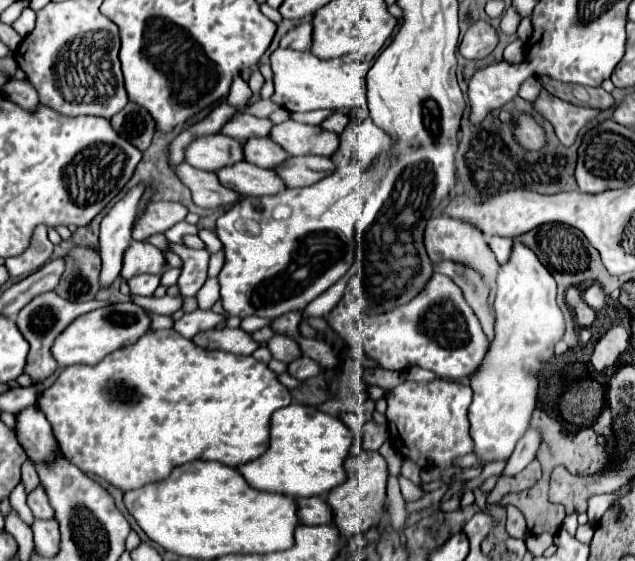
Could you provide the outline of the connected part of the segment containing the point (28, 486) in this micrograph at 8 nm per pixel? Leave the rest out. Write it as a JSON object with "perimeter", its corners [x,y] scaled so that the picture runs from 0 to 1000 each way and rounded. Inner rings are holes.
{"perimeter":[[[43,820],[43,824],[36,827],[33,859],[39,863],[39,877],[43,877],[43,881],[46,881],[49,873],[55,873],[58,863],[61,863],[61,852],[58,852],[58,845],[55,845],[55,834],[52,834],[52,824],[49,824],[49,820]]]}

